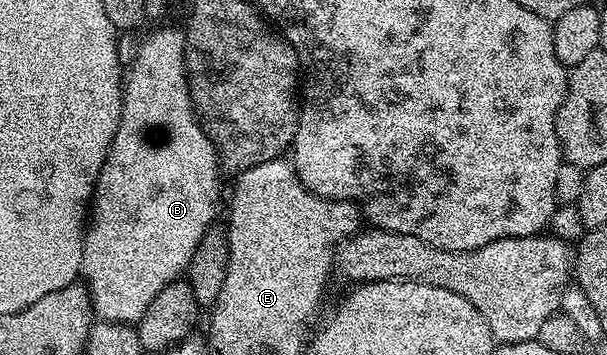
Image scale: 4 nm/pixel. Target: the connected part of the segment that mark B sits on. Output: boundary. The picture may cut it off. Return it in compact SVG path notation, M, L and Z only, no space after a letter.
M181 27L162 28L150 37L143 39L139 46L134 64L129 65L124 76L124 91L122 94L122 113L120 126L116 126L116 134L112 138L112 146L108 150L108 158L104 158L104 166L94 183L94 195L88 209L88 223L82 237L82 271L81 279L90 290L90 304L94 308L94 315L99 321L108 323L122 323L137 325L138 320L152 306L156 294L164 290L164 286L171 284L185 273L192 262L192 254L196 254L196 246L200 246L200 238L204 238L206 231L215 223L218 216L218 172L220 165L218 155L204 130L198 124L198 117L194 114L194 103L190 101L190 91L186 81L186 33Z

